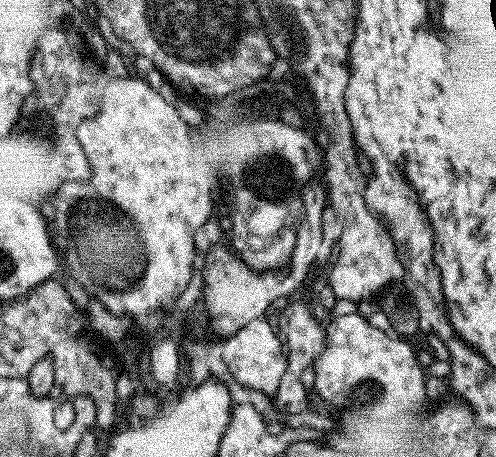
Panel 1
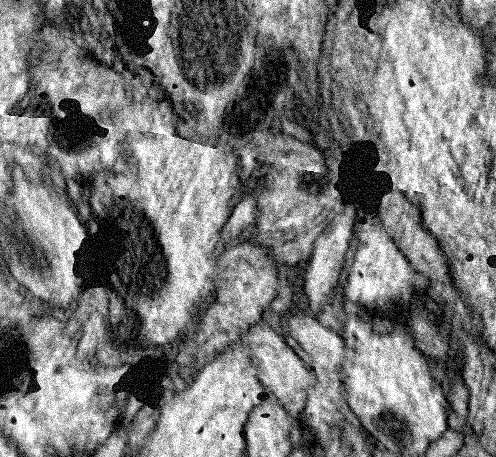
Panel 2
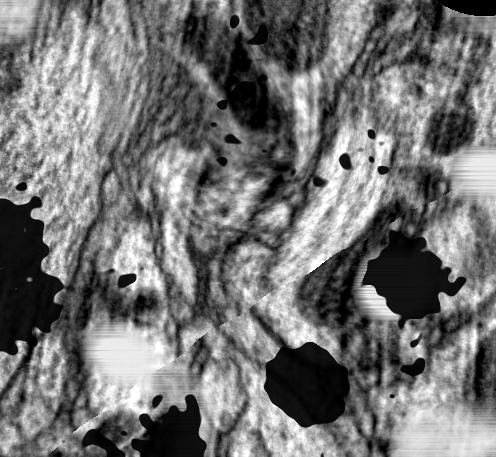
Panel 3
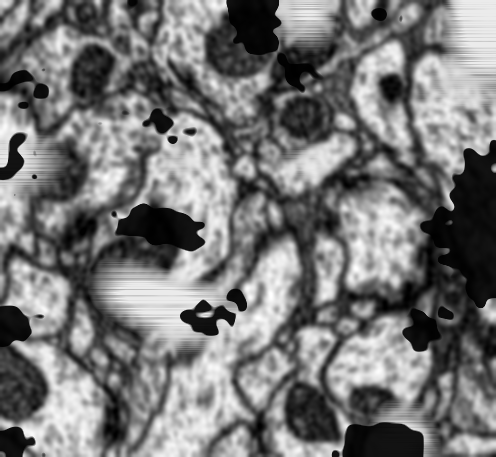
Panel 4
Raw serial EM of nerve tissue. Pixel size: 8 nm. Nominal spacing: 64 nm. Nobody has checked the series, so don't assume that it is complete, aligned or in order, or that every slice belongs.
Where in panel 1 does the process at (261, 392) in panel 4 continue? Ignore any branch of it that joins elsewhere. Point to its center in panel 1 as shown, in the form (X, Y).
(248, 346)

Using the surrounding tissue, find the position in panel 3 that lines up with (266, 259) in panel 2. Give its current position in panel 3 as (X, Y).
(232, 255)

